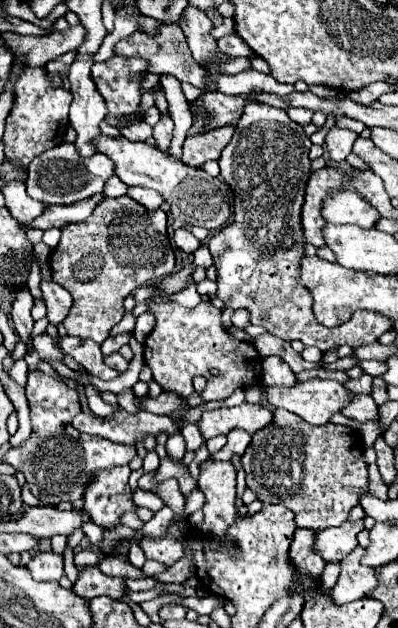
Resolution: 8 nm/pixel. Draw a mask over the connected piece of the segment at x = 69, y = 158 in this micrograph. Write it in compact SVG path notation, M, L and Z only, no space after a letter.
M61 143L41 155L37 155L29 163L29 179L27 193L29 197L45 203L45 205L67 205L81 199L87 199L95 193L101 193L107 179L115 175L115 163L107 155L93 155L91 159L81 159L73 147L73 143Z

